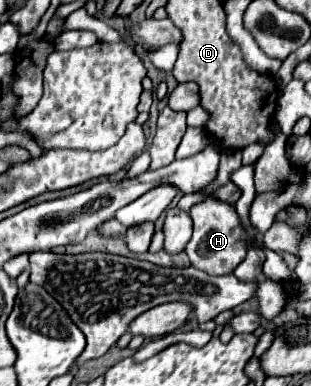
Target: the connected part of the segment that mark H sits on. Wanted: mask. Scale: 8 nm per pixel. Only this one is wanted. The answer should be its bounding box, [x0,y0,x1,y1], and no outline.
[186,199,246,275]

